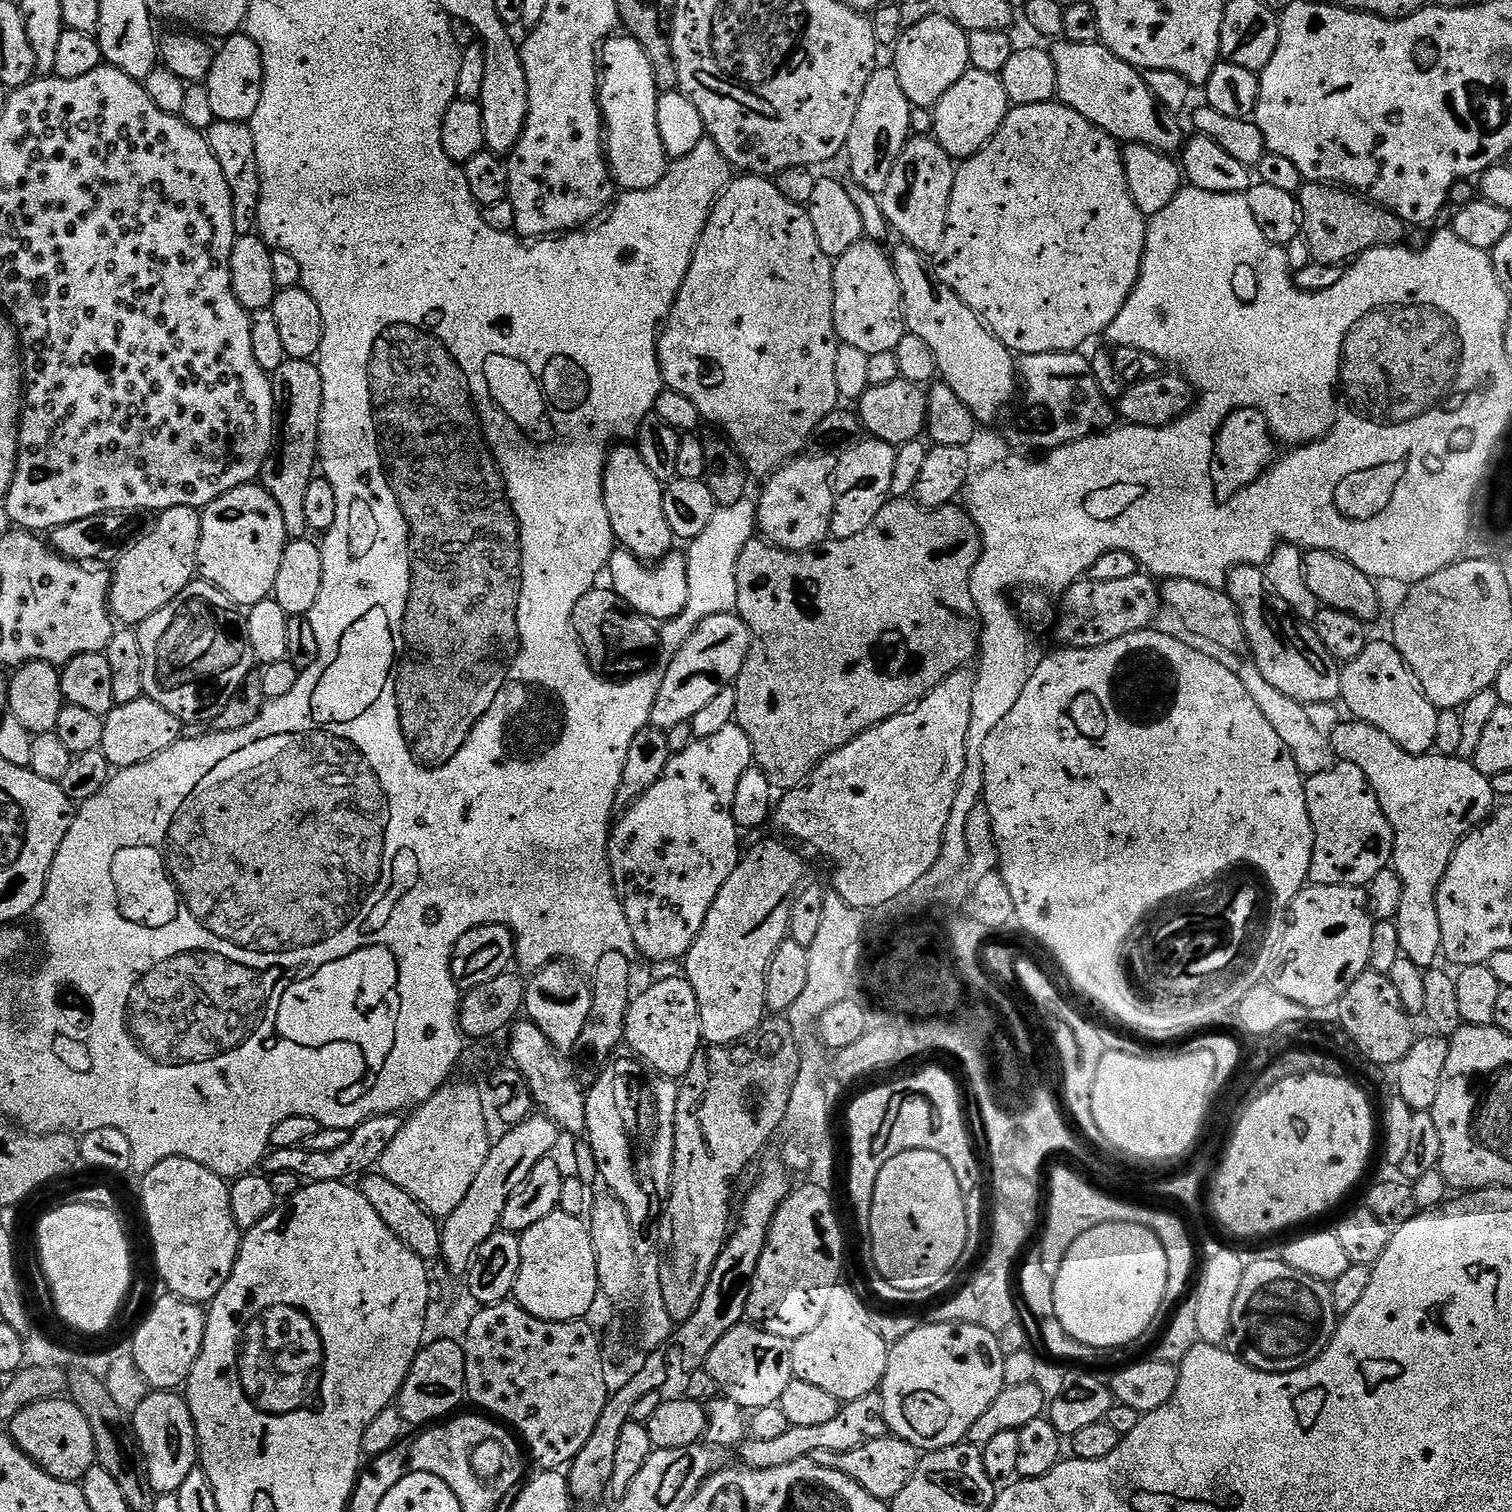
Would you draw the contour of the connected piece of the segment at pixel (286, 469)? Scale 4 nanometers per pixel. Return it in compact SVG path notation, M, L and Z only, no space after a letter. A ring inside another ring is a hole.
M285 360L278 370L271 373L274 406L278 413L276 418L276 435L271 452L269 452L264 468L258 480L270 498L278 502L278 510L282 510L282 522L286 522L286 534L289 540L302 540L309 535L306 526L306 490L318 472L318 453L320 451L320 411L322 410L322 374L312 360Z

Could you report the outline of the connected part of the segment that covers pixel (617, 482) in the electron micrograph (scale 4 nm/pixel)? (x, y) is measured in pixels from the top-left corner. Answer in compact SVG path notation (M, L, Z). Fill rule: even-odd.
M620 442L608 453L608 460L604 463L604 501L606 514L610 514L610 526L615 543L621 549L634 554L641 562L659 562L673 551L674 537L670 530L670 522L666 522L664 513L665 485L642 462L642 454L631 443Z

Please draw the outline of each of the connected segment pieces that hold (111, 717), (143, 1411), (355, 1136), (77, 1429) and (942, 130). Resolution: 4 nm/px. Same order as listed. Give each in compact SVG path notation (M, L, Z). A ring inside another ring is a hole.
M141 698L134 702L126 702L113 707L112 711L104 717L104 729L102 730L102 742L99 749L108 759L113 769L119 770L138 766L158 754L162 754L171 744L181 739L182 722L170 714L158 702L147 698Z
M176 1390L149 1391L148 1397L131 1413L130 1428L135 1439L136 1436L140 1439L138 1452L152 1491L157 1494L175 1494L182 1482L186 1482L186 1474L198 1467L196 1427L192 1425L187 1399Z
M399 1115L375 1116L366 1122L362 1122L357 1128L349 1131L346 1142L338 1146L338 1150L310 1150L306 1147L278 1149L272 1148L262 1161L262 1168L268 1174L298 1174L302 1182L345 1182L351 1181L351 1176L355 1178L363 1177L371 1173L377 1167L386 1154L386 1146L398 1138L402 1120Z
M53 1398L50 1400L39 1400L30 1406L26 1406L10 1422L10 1435L21 1450L46 1474L50 1474L59 1480L71 1480L79 1482L96 1464L96 1447L94 1446L94 1434L90 1434L90 1422L86 1422L82 1410L70 1398Z
M969 67L968 72L962 74L962 78L958 78L958 82L954 82L954 86L950 86L950 90L946 90L946 94L942 94L935 108L931 109L931 135L942 146L942 150L946 150L946 154L952 156L953 161L963 162L976 152L981 152L992 141L994 134L1008 117L1009 107L1010 101L1006 94L1006 86L1002 86L999 75L986 74L982 70Z

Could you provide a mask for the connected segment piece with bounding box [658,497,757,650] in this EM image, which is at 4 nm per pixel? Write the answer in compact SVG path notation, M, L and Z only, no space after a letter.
M749 497L740 499L738 503L719 505L706 529L689 543L685 563L687 602L682 614L661 625L658 640L659 643L661 640L664 647L669 650L680 648L708 616L735 611L737 560L745 546L755 537L756 505L757 503Z

